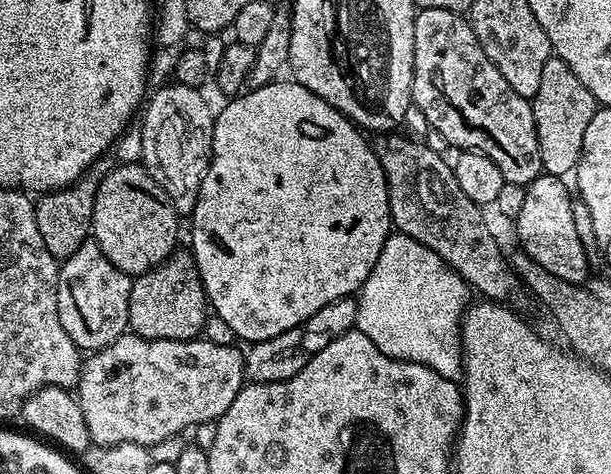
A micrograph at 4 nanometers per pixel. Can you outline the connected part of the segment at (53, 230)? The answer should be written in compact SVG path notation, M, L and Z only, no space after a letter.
M103 156L93 162L85 172L75 179L71 186L63 190L51 190L43 193L34 203L36 212L36 228L40 228L40 237L44 240L44 248L52 252L52 256L65 260L80 248L92 234L92 212L96 208L96 192L104 180L104 176L112 169L109 157Z

